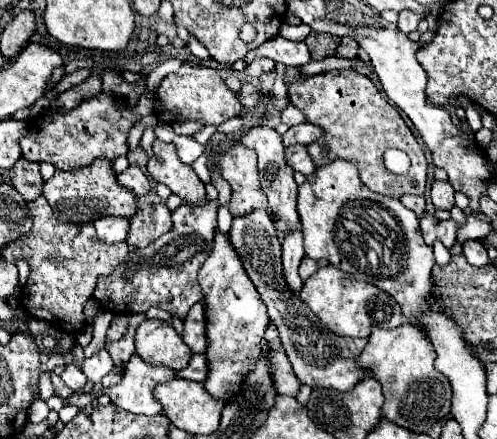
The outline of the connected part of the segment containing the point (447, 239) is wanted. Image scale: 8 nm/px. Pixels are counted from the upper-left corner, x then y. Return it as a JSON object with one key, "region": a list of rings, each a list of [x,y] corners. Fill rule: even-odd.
{"region":[[[423,215],[419,219],[419,225],[421,225],[427,245],[433,245],[433,241],[441,241],[445,247],[451,247],[455,243],[457,223],[453,219],[441,221],[435,215]]]}

